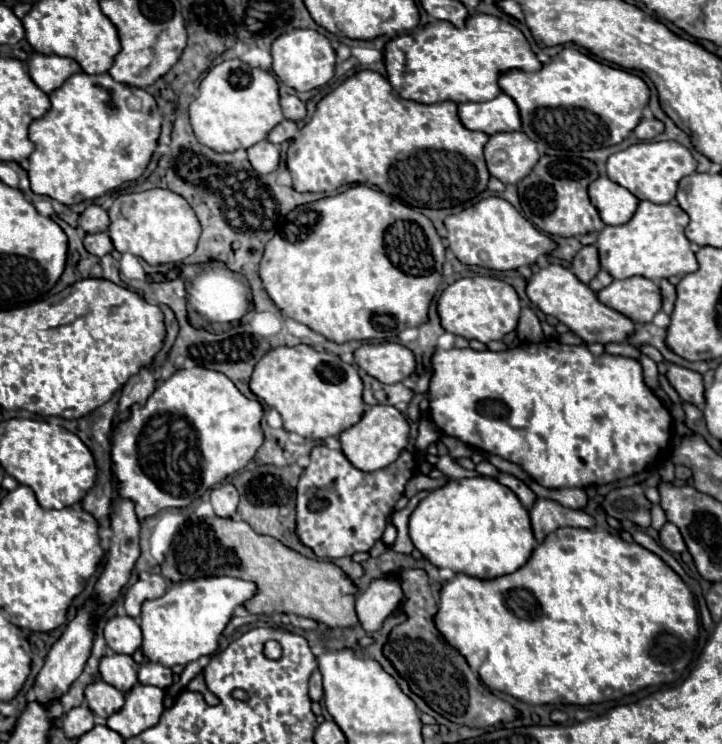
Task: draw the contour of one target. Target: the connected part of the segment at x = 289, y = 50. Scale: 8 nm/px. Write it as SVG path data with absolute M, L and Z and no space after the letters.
M294 30L286 32L286 36L278 36L272 44L272 72L290 88L298 92L314 90L322 84L326 84L334 76L336 66L336 52L330 44L330 40L316 30Z

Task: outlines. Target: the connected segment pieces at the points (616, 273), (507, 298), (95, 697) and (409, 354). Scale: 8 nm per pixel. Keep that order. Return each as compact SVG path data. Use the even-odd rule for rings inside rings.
M648 200L638 204L636 214L622 226L606 226L598 236L600 266L612 278L624 280L630 276L644 276L650 280L662 280L670 276L682 276L698 270L690 240L684 236L688 214L678 204L652 204Z
M460 278L442 292L438 300L438 314L446 332L464 336L466 340L478 340L482 344L488 344L492 340L502 340L508 332L516 330L520 316L520 298L510 284L498 278Z
M102 680L90 684L84 692L84 698L86 698L86 704L92 710L92 714L96 714L104 720L124 706L124 694Z
M396 342L362 344L356 350L356 364L382 384L396 384L416 370L414 352Z

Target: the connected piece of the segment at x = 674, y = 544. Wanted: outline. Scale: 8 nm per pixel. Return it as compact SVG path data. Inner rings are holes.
M666 522L660 530L660 544L670 552L684 552L686 550L686 544L680 536L680 530L670 522Z

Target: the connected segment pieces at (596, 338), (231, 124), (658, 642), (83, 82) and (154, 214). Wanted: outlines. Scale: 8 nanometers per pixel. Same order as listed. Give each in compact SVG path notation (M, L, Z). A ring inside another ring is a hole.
M550 264L548 268L542 268L538 274L534 274L528 280L526 294L544 314L558 318L562 324L566 324L570 328L570 332L580 336L584 340L584 344L624 342L636 330L636 326L630 318L626 318L624 314L602 304L598 298L594 298L594 292L586 284L582 284L568 268L558 266L558 264Z
M226 60L214 66L200 82L198 96L190 104L190 124L198 142L214 152L234 152L266 140L270 130L284 120L278 102L276 78L260 68L252 68L242 60Z
M558 528L530 556L530 560L516 570L514 574L500 576L494 580L478 580L466 574L456 574L450 582L446 582L440 590L440 604L438 604L438 628L442 628L442 634L462 656L468 660L470 668L480 676L480 680L496 692L514 696L528 704L574 704L574 706L588 706L588 704L600 704L608 700L618 700L622 696L634 694L648 686L660 686L660 684L672 684L680 678L684 668L690 664L694 650L696 650L696 638L698 638L698 612L694 606L692 592L682 582L682 578L654 552L642 548L640 544L628 544L622 538L612 536L606 530L582 530L582 528Z
M74 74L70 76L58 90L50 94L52 108L38 120L30 124L30 140L36 144L36 150L28 158L30 168L30 186L34 194L50 196L58 202L64 202L68 206L80 204L84 200L94 200L106 194L108 190L114 190L122 186L124 182L136 180L146 170L160 136L160 124L162 124L162 112L156 104L156 100L142 88L126 88L124 84L110 78L110 74Z
M152 188L146 192L122 194L114 200L114 208L110 210L108 234L120 254L130 252L156 266L180 262L190 256L196 250L200 238L200 224L194 216L194 210L182 196L164 188Z

